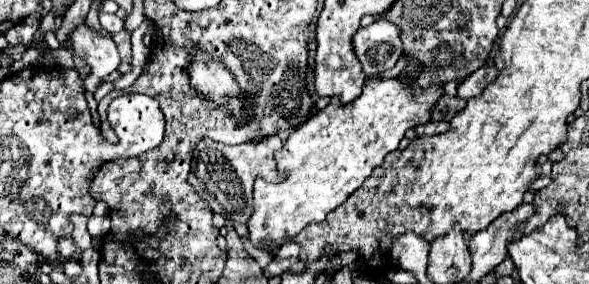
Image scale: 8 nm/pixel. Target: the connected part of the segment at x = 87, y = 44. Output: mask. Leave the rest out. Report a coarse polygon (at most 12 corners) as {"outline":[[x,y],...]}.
{"outline":[[85,23],[73,31],[75,51],[91,67],[83,81],[95,93],[121,65],[113,39]]}

